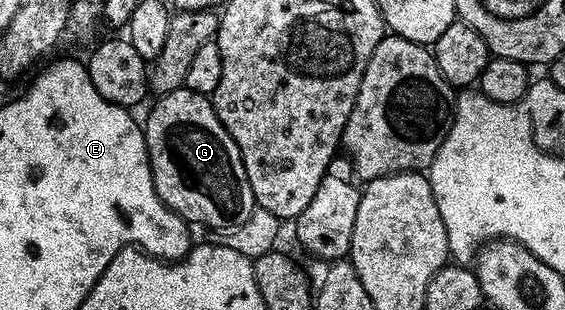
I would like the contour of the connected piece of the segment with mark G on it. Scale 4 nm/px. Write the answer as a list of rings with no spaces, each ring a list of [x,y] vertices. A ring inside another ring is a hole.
[[[184,87],[162,93],[156,100],[143,128],[161,202],[194,226],[206,225],[209,231],[230,231],[247,222],[255,208],[251,183],[247,183],[239,147],[217,118],[212,100]]]

